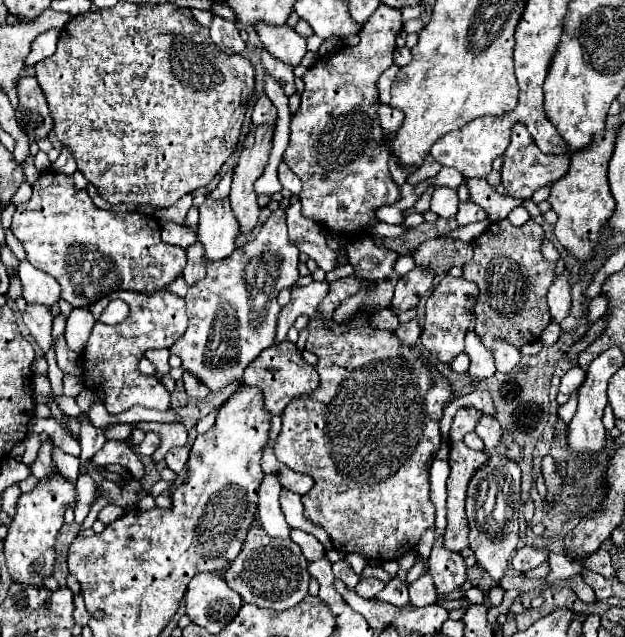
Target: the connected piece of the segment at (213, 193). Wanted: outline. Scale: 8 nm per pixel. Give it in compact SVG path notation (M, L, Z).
M233 171L225 173L225 177L223 177L223 179L217 183L217 187L215 187L215 189L211 189L211 191L207 193L207 197L209 197L209 199L225 199L225 197L229 195L231 177L233 177Z

